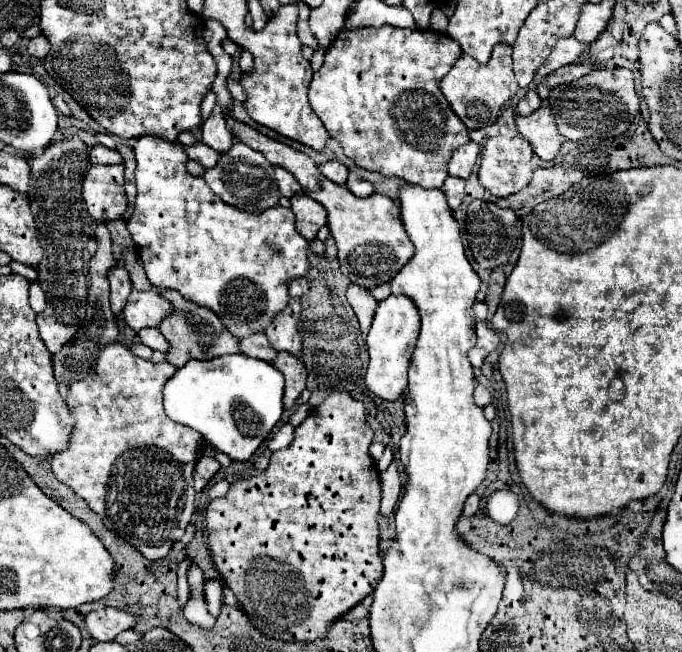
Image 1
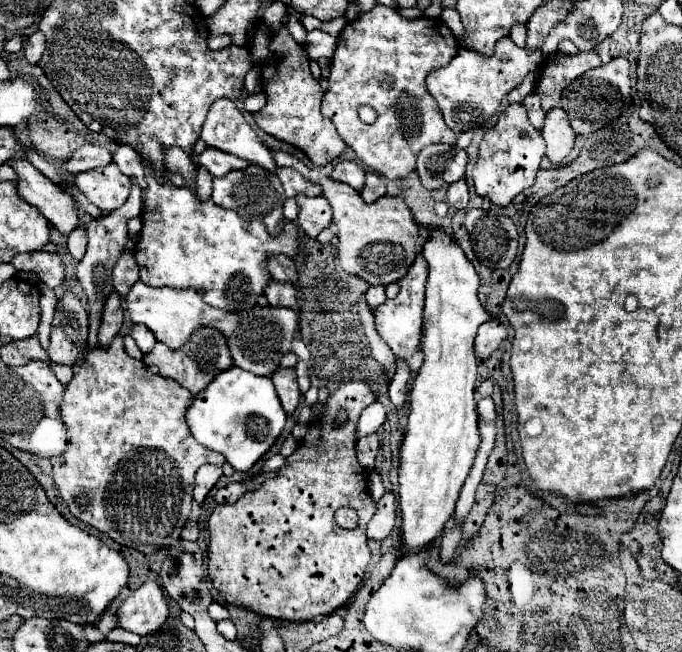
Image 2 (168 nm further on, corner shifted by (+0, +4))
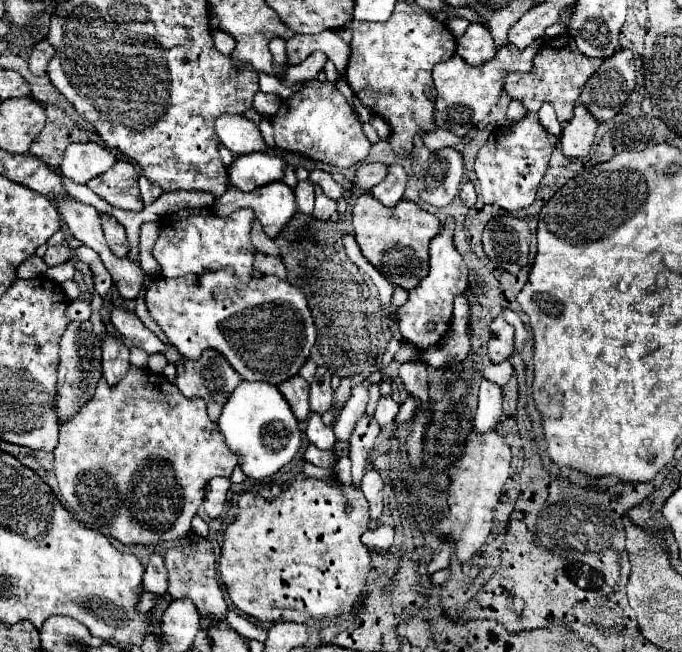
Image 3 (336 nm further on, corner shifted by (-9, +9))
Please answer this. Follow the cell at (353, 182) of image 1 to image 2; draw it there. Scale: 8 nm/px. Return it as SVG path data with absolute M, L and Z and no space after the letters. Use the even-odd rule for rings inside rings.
M369 171L367 181L365 181L365 189L361 191L361 197L365 199L365 203L373 203L383 195L385 195L385 181L377 173Z

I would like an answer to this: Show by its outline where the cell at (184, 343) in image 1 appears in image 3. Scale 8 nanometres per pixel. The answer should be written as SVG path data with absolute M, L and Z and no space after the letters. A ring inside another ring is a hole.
M206 348L198 360L182 358L176 364L176 386L178 386L178 390L186 398L202 396L206 400L206 404L208 404L208 416L212 420L218 420L218 412L222 410L222 404L226 402L226 396L240 384L240 380L242 378L230 366L230 362L226 362L226 358L218 350L214 350L214 348Z

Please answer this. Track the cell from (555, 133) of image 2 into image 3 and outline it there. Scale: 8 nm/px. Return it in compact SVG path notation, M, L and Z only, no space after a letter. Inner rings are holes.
M576 104L572 120L564 122L562 136L560 136L560 146L566 158L584 158L590 152L590 146L594 142L598 120L586 112L582 104Z

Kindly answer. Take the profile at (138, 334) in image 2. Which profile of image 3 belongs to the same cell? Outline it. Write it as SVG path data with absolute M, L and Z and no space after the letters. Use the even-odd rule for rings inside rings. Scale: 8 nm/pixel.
M114 308L112 310L112 324L114 328L136 348L142 348L146 354L154 354L154 352L164 352L168 356L168 362L178 362L182 360L180 352L174 348L168 348L162 344L162 340L150 332L140 318L134 312L126 312L122 308Z

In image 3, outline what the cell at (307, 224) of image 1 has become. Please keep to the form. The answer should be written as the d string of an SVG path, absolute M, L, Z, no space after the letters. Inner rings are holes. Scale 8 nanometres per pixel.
M316 186L316 204L314 204L312 216L314 216L316 220L328 220L334 212L336 212L336 200L324 196L322 188Z

